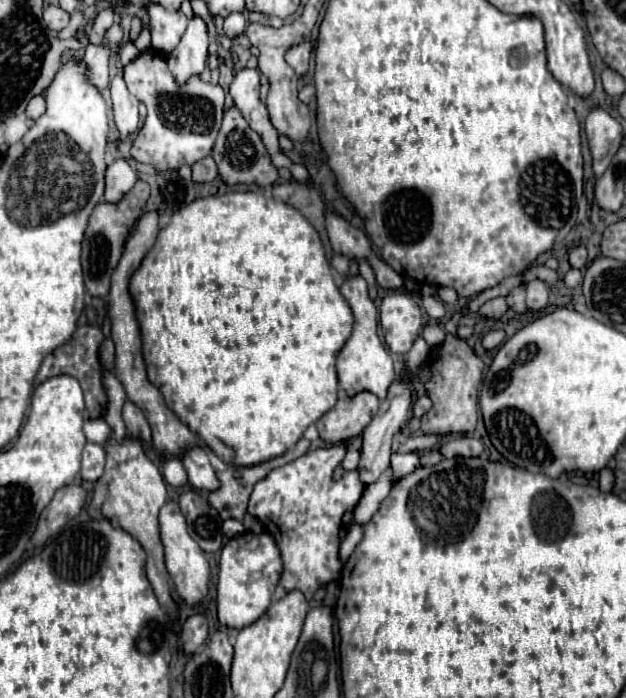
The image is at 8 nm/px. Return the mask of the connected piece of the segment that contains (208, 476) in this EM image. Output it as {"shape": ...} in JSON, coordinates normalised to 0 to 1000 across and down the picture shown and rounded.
{"shape":[[[305,640],[292,646],[289,663],[302,681],[302,692],[312,701],[324,701],[324,703],[340,703],[347,701],[347,683],[343,683],[343,672],[334,663],[331,655],[331,643],[324,640]]]}

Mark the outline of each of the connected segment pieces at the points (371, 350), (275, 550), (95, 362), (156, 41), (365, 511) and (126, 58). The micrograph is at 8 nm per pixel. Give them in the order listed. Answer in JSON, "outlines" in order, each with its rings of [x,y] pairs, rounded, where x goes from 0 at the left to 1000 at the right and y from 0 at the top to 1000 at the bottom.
{"outlines":[[[[580,397],[551,400],[545,420],[554,428],[554,434],[561,437],[564,451],[567,451],[564,477],[538,511],[538,537],[542,537],[545,563],[551,569],[567,569],[577,560],[589,560],[612,574],[618,569],[618,554],[631,543],[631,532],[628,532],[628,517],[602,480],[602,440],[596,437],[596,431],[586,423],[586,405]]],[[[388,764],[359,778],[350,801],[350,835],[347,835],[347,875],[350,890],[363,898],[388,901],[411,890],[427,870],[446,835],[452,818],[449,792],[439,772],[430,764]]],[[[133,466],[133,468],[123,468],[123,474],[117,477],[117,486],[110,491],[104,491],[101,497],[88,500],[85,506],[78,506],[59,534],[59,543],[56,543],[56,554],[69,546],[75,546],[78,540],[88,540],[91,534],[107,534],[113,540],[120,540],[129,554],[133,554],[133,566],[136,566],[136,597],[139,600],[155,600],[155,597],[165,597],[171,592],[171,563],[165,557],[165,549],[161,549],[161,540],[165,540],[165,532],[161,532],[161,517],[158,517],[158,494],[165,489],[165,477],[161,471],[149,468],[149,466]]],[[[251,4],[235,7],[235,24],[238,24],[244,70],[273,76],[299,42],[299,24],[289,16],[270,19]]],[[[618,672],[618,675],[605,683],[602,692],[593,692],[593,695],[586,698],[586,703],[580,706],[580,712],[577,712],[577,718],[573,718],[570,729],[567,729],[567,741],[564,741],[567,749],[583,752],[583,749],[602,735],[609,718],[621,709],[625,686],[628,686],[628,683],[625,683],[625,672]]],[[[204,60],[195,70],[192,86],[196,95],[204,93],[220,82],[224,73],[209,62]]]]}

